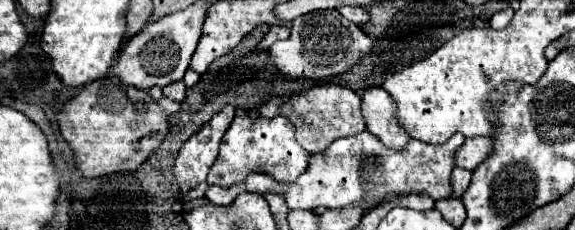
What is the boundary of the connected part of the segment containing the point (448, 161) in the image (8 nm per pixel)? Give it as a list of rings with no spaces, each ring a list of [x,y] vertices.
[[[363,130],[361,134],[355,136],[347,136],[347,138],[339,138],[335,140],[325,152],[321,154],[311,154],[309,156],[309,166],[307,170],[295,180],[295,182],[273,182],[273,190],[267,188],[267,176],[263,174],[249,174],[245,182],[233,184],[229,188],[221,188],[221,186],[209,186],[205,198],[213,204],[231,204],[235,200],[235,196],[243,190],[247,192],[275,192],[275,194],[283,194],[287,208],[301,208],[301,210],[311,210],[317,206],[325,206],[329,210],[341,210],[349,204],[363,204],[363,202],[371,202],[371,204],[379,204],[383,198],[393,196],[393,194],[425,194],[431,196],[435,202],[449,198],[453,194],[451,188],[451,170],[455,168],[455,152],[457,148],[463,144],[465,136],[461,134],[453,134],[445,144],[425,144],[421,140],[409,140],[409,146],[405,146],[399,152],[393,152],[389,148],[385,148],[385,144],[381,144],[381,140],[377,140],[377,136],[373,136],[371,132]]]

